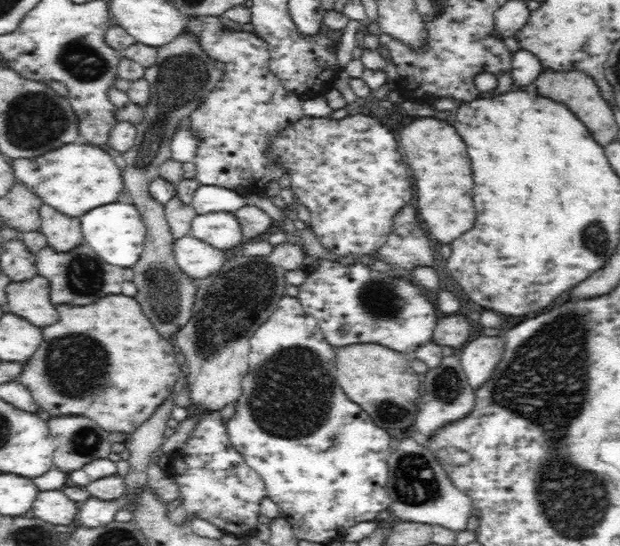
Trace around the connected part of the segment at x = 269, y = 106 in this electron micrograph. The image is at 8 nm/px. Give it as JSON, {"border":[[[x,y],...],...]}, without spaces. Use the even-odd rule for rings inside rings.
{"border":[[[186,17],[185,29],[187,31],[192,31],[196,35],[200,35],[200,45],[204,48],[209,57],[215,62],[220,62],[224,68],[221,80],[203,102],[202,106],[198,107],[190,117],[190,132],[192,135],[196,135],[200,139],[200,144],[198,148],[195,149],[195,156],[192,163],[195,165],[196,173],[195,178],[202,185],[210,186],[221,186],[230,190],[236,190],[236,188],[248,188],[250,192],[263,192],[266,190],[266,182],[270,182],[270,178],[280,178],[282,176],[282,170],[276,166],[271,166],[267,163],[266,155],[263,154],[263,150],[266,149],[266,140],[271,137],[274,133],[278,132],[279,129],[285,128],[290,124],[294,124],[294,121],[300,120],[304,116],[302,101],[298,100],[298,95],[290,94],[290,91],[286,90],[286,87],[282,86],[282,81],[272,73],[269,69],[268,61],[268,50],[266,48],[266,43],[262,42],[262,39],[258,38],[251,32],[234,31],[230,32],[229,29],[225,29],[221,18],[208,18],[208,19],[190,19]]]}

